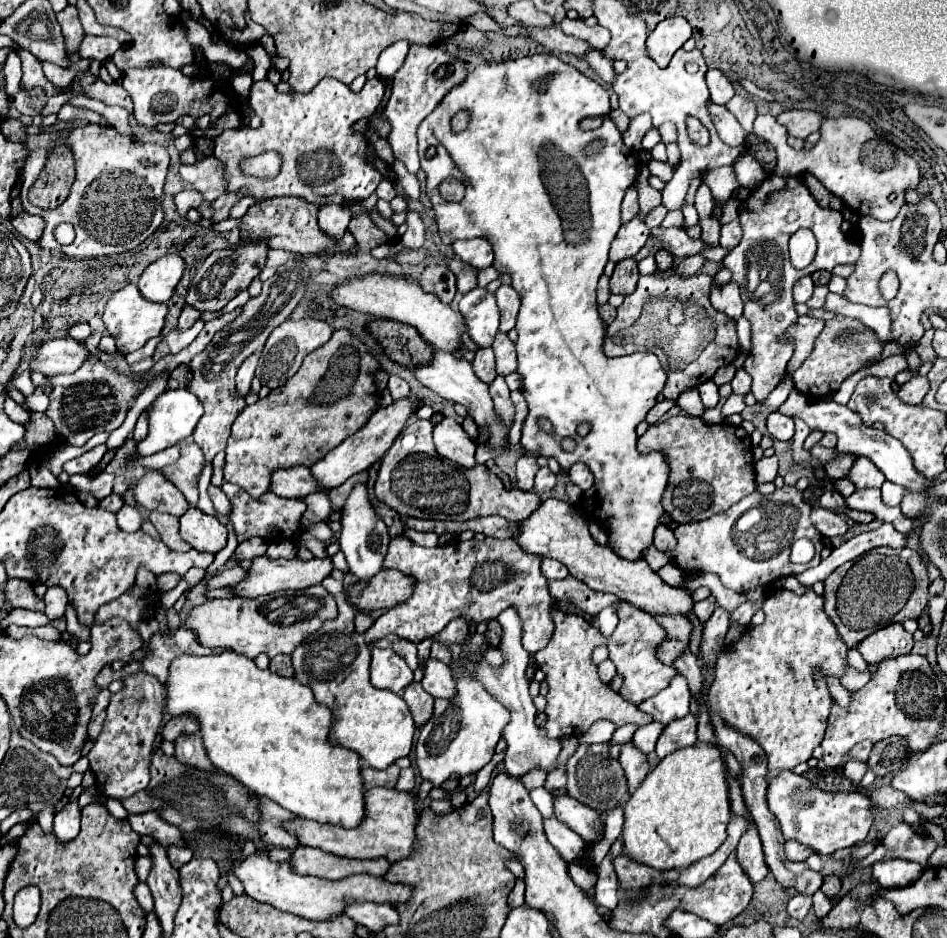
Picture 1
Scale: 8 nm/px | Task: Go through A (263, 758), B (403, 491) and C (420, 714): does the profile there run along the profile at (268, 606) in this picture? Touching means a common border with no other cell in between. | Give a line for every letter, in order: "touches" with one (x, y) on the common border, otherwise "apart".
A: touches (241, 654)
B: apart
C: apart

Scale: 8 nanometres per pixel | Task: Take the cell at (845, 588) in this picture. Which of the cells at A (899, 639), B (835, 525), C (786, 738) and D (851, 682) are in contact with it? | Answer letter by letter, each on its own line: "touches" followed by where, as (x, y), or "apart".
A: touches (876, 630)
B: apart
C: touches (834, 624)
D: apart

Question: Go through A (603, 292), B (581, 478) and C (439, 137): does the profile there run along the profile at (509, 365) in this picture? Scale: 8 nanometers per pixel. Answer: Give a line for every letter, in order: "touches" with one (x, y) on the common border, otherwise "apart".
A: apart
B: apart
C: touches (516, 356)

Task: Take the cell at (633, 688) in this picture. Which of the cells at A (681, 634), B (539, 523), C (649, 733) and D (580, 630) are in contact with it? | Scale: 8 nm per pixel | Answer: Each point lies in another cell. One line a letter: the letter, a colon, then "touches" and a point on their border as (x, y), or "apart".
A: touches (661, 643)
B: touches (638, 607)
C: apart
D: touches (626, 700)

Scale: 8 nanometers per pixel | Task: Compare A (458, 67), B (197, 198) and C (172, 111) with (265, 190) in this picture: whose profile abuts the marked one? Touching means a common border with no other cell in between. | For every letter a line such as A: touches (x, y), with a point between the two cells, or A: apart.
A: touches (387, 123)
B: apart
C: touches (227, 129)

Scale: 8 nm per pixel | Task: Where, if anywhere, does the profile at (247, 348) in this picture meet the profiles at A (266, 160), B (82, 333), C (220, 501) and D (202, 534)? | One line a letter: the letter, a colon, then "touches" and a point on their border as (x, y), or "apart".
A: apart
B: apart
C: touches (211, 501)
D: touches (206, 512)

